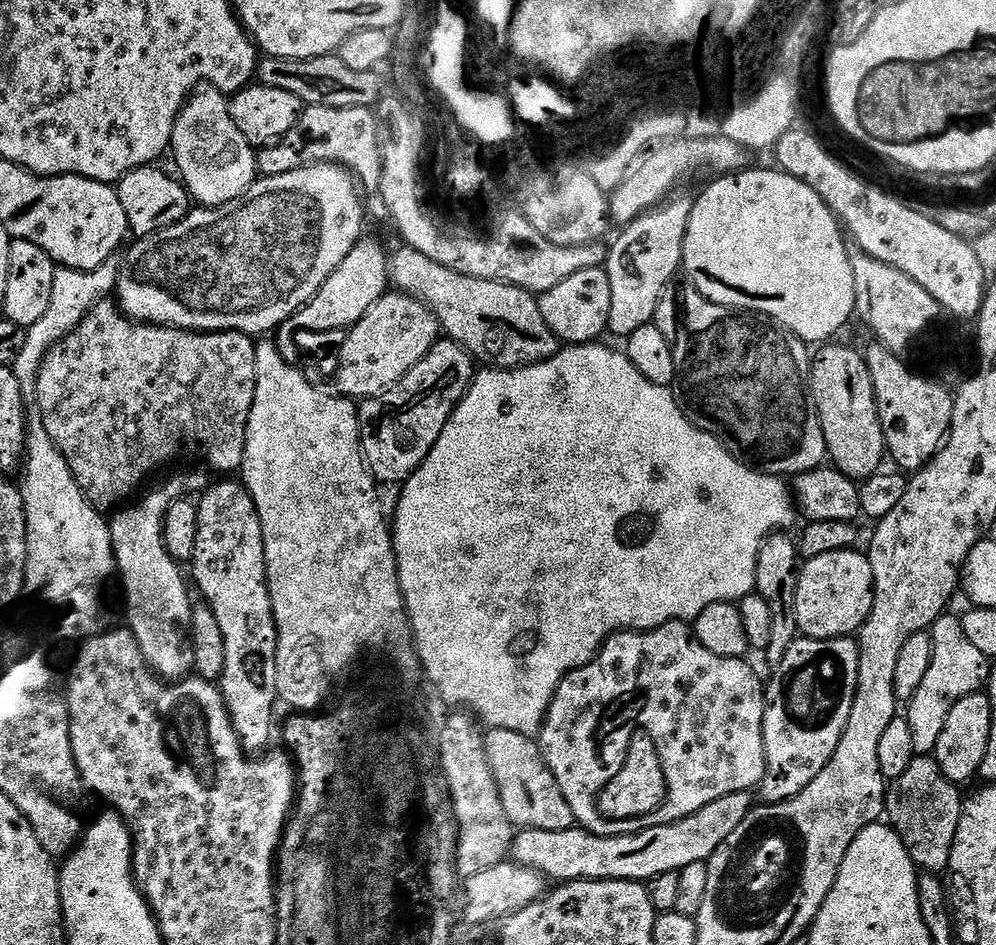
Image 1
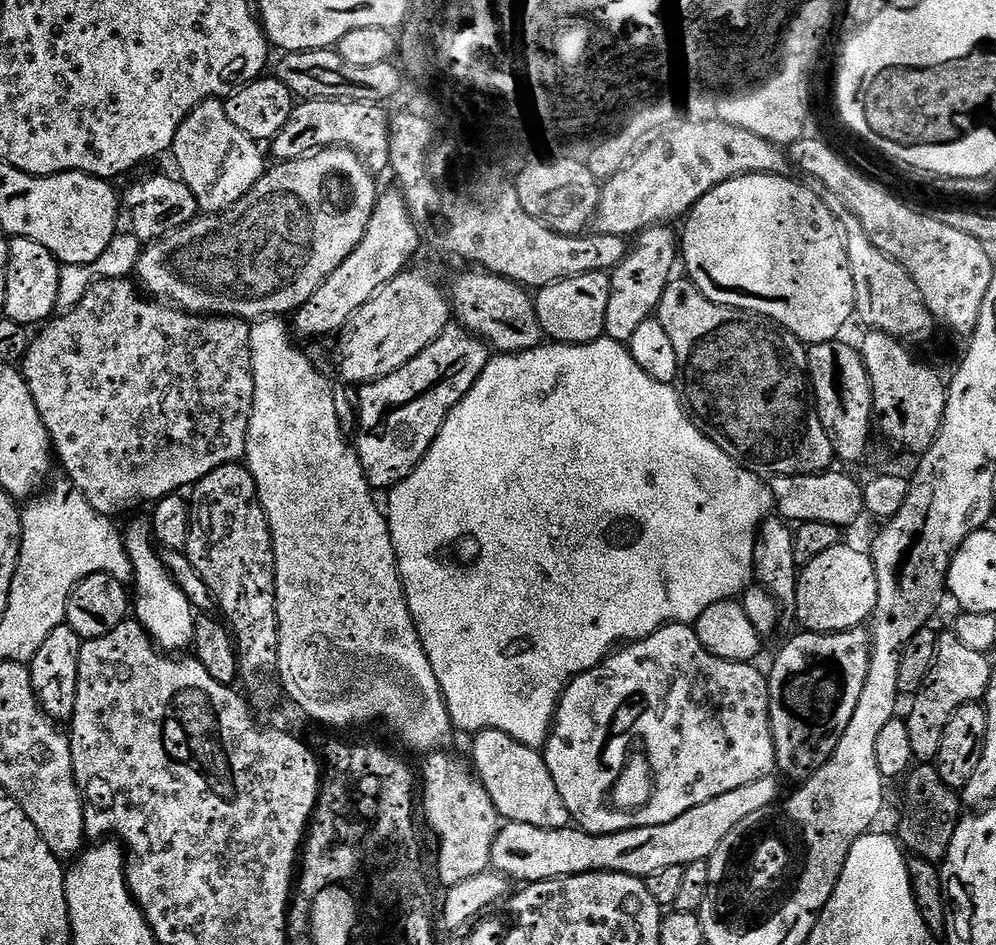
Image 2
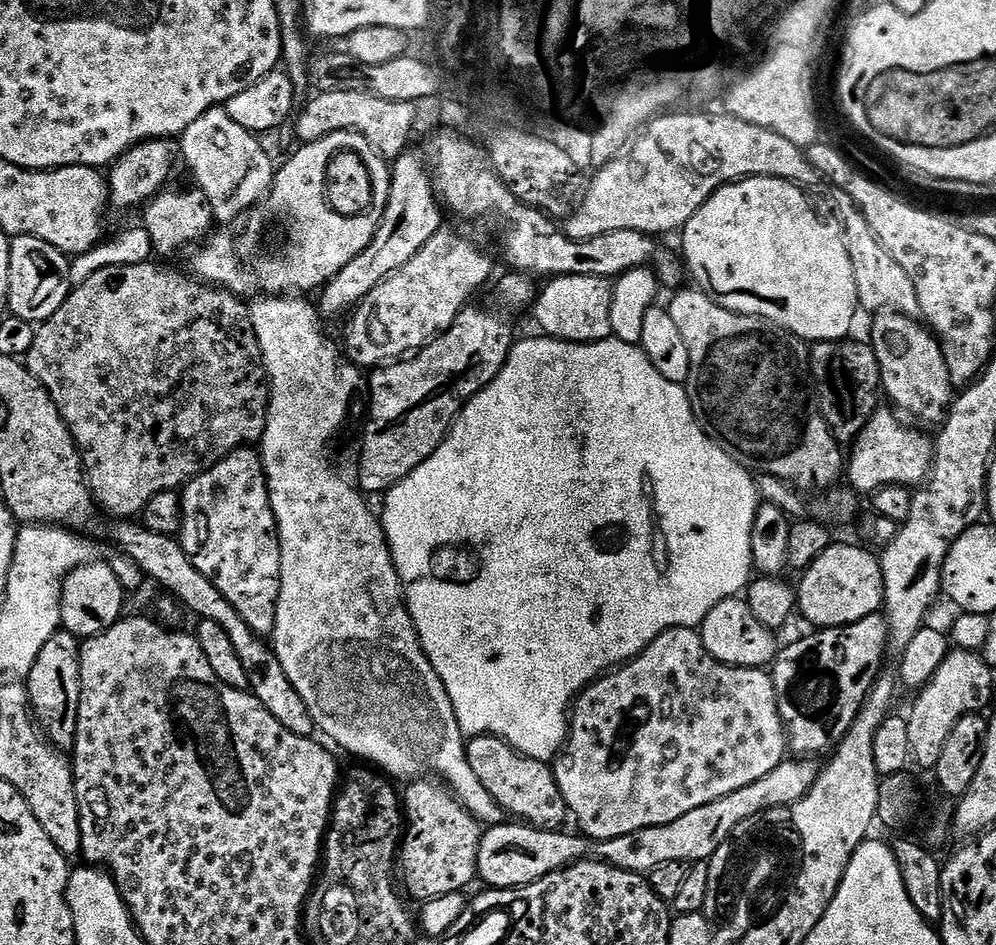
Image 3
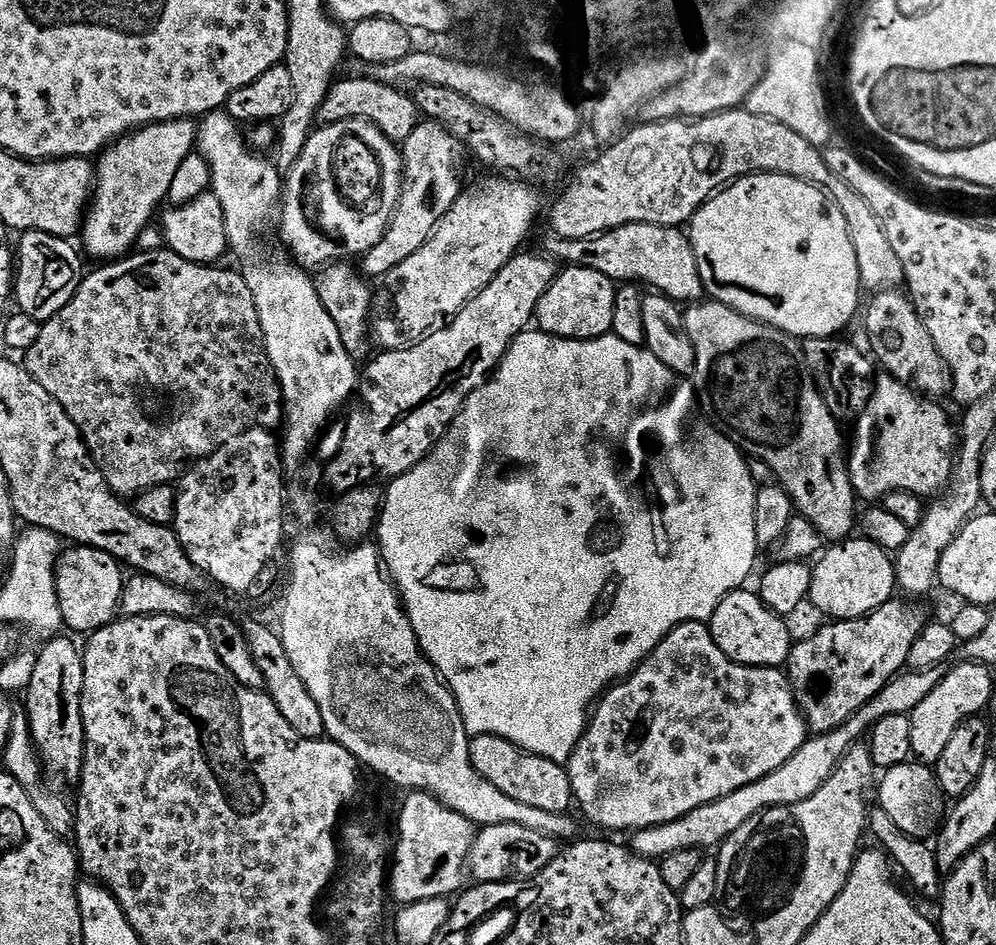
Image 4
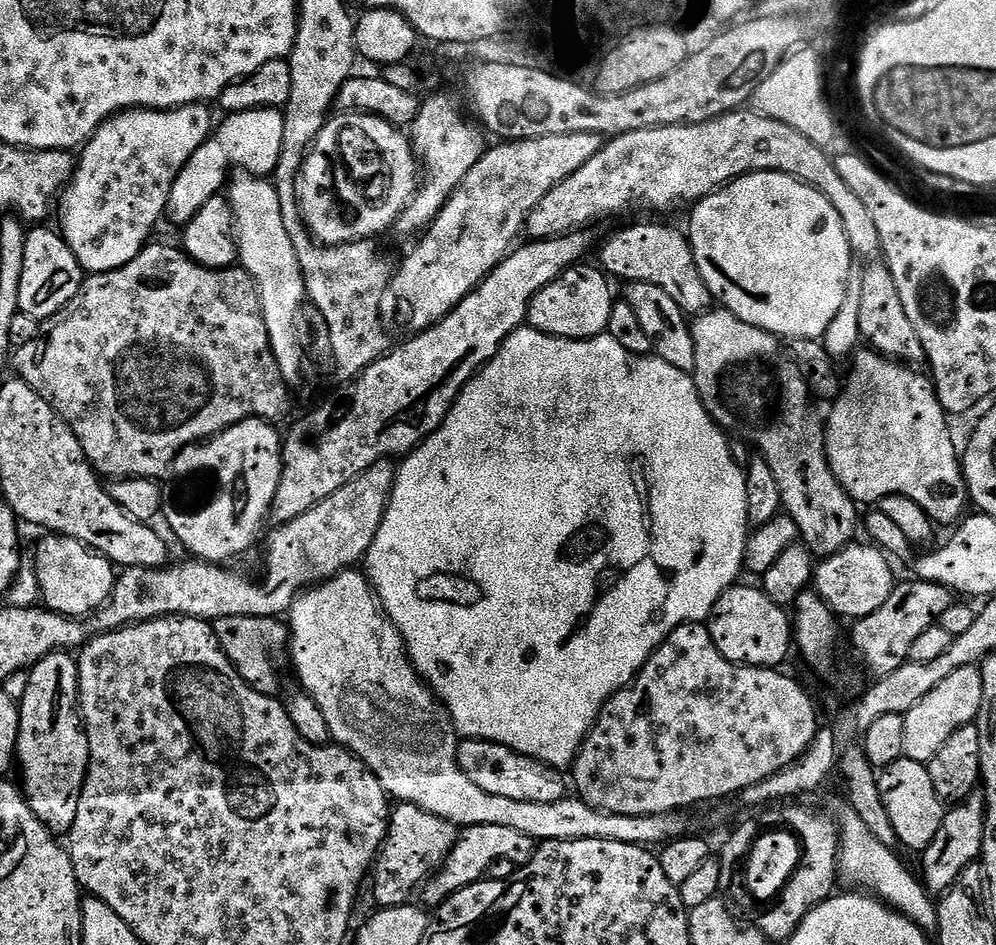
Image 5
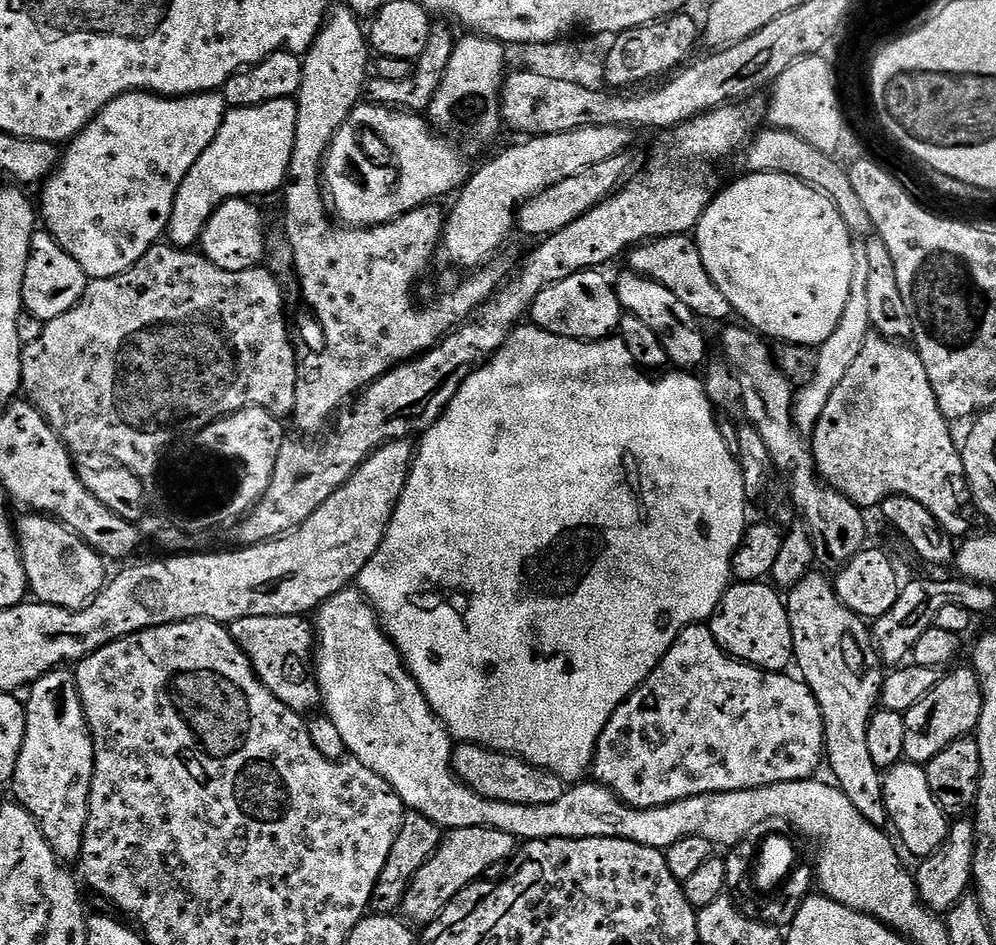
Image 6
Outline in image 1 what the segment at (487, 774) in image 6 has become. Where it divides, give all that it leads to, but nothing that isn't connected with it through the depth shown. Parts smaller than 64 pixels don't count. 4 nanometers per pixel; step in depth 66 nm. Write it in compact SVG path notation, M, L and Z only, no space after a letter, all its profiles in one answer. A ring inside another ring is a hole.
M488 728L483 738L486 758L502 798L502 810L506 810L506 818L510 818L513 826L520 830L566 830L576 824L570 802L562 798L562 790L558 790L558 782L554 782L554 774L550 774L550 766L546 766L539 743L533 737L518 734L518 730Z

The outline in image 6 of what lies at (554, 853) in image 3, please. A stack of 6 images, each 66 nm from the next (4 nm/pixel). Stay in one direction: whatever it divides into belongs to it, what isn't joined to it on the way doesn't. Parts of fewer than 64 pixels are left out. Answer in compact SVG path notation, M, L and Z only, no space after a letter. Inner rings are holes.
M453 828L441 839L436 852L414 874L410 886L404 895L402 912L413 925L427 926L446 910L446 906L463 888L487 877L488 871L503 860L511 861L517 851L518 841L510 834L493 828ZM513 851L513 852L512 852ZM512 856L512 857L511 857Z

